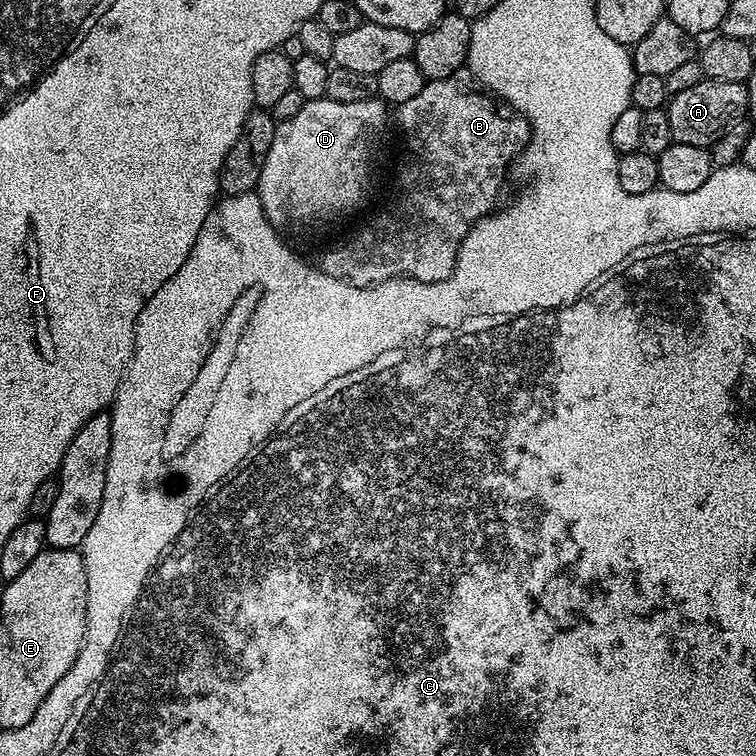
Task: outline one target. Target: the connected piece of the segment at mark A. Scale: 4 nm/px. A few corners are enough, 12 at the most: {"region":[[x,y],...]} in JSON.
{"region":[[705,78],[667,101],[675,143],[711,149],[747,117],[744,83]]}

